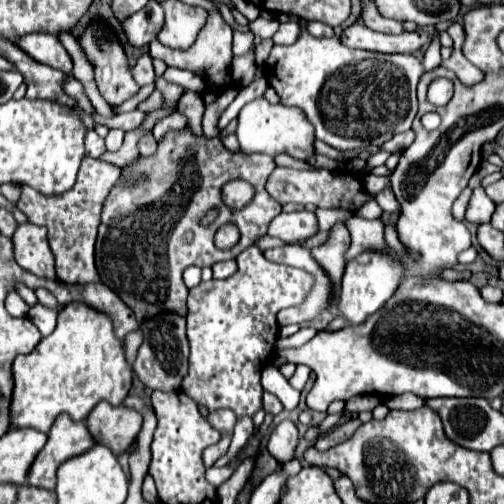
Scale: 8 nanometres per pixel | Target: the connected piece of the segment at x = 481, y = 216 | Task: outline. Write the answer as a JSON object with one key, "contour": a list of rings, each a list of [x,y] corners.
{"contour":[[[482,186],[476,188],[472,192],[472,198],[470,198],[470,204],[468,204],[468,210],[466,210],[466,220],[480,226],[480,224],[490,222],[492,212],[494,212],[494,202],[486,196]]]}

